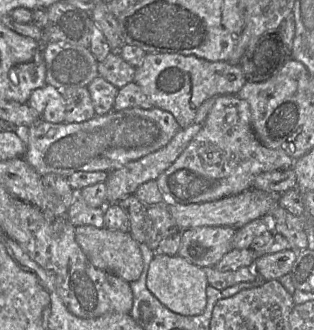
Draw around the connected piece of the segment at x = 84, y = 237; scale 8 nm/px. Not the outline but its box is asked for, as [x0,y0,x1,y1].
[75,225,142,283]

